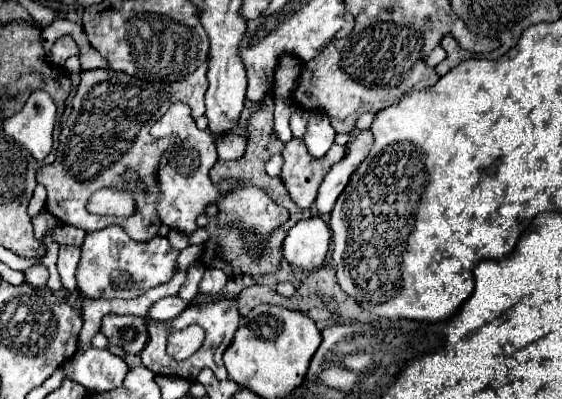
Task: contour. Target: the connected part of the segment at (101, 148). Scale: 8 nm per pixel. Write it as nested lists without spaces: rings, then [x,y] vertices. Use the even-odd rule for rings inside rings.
[[[206,63],[180,83],[150,83],[110,69],[82,71],[82,81],[72,101],[72,113],[62,123],[56,161],[52,165],[40,167],[36,173],[38,183],[42,183],[48,191],[46,211],[58,217],[62,223],[80,227],[86,233],[100,231],[108,225],[120,225],[132,241],[146,243],[156,237],[162,225],[156,211],[160,195],[156,173],[162,153],[166,153],[166,149],[176,143],[176,137],[154,139],[150,135],[150,125],[176,101],[188,103],[192,109],[192,117],[198,119],[200,115],[204,115],[206,109],[206,89]],[[126,165],[132,165],[138,171],[140,179],[148,179],[148,195],[142,191],[138,193],[138,207],[130,217],[92,215],[86,209],[86,201],[90,199],[90,195],[102,187],[120,187],[120,175],[126,171]]]

